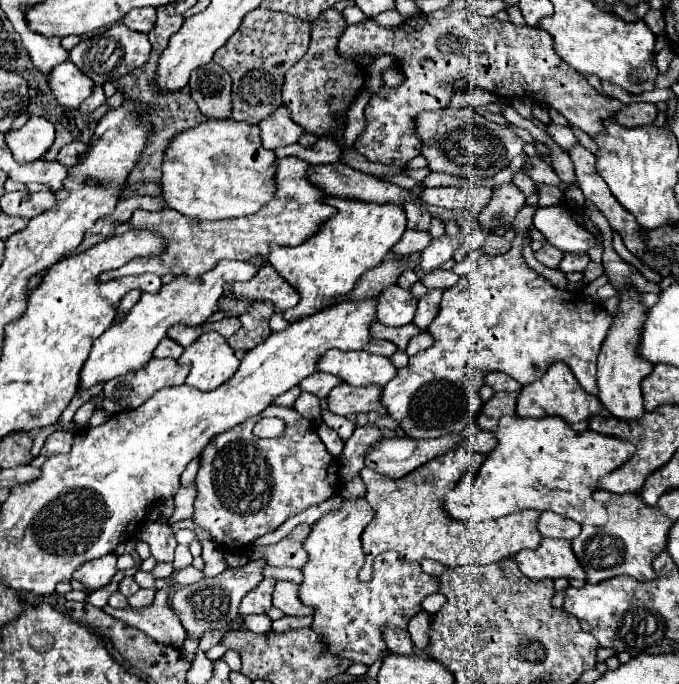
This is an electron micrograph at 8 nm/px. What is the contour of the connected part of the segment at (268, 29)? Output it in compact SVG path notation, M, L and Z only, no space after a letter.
M258 7L244 17L240 29L228 39L228 43L216 51L214 61L224 65L232 81L236 81L236 93L232 97L232 119L258 125L270 117L282 105L282 85L286 71L302 59L310 43L310 21L298 19L290 13L278 13Z

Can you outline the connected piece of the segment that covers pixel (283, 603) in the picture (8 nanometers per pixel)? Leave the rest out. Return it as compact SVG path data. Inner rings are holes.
M276 581L272 603L284 615L312 615L312 609L304 607L300 599L296 599L296 583L290 583L290 581Z

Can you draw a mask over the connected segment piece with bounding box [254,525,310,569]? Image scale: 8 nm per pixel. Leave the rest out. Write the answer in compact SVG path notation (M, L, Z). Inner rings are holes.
M298 525L288 537L284 537L276 545L266 547L254 547L254 557L264 559L272 567L294 567L302 569L306 565L306 551L304 541L310 535L308 525Z

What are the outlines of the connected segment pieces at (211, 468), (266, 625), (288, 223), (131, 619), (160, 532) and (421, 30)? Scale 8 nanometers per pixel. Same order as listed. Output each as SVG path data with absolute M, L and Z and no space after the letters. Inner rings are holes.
M270 405L262 413L246 419L244 423L216 435L200 455L200 469L196 475L196 501L194 501L194 523L204 529L210 539L228 551L240 551L242 547L254 545L262 535L276 531L282 521L300 513L312 505L330 499L338 489L338 461L328 453L320 441L316 429L304 419L294 407ZM262 417L282 417L286 421L286 435L280 439L258 439L252 429Z
M266 613L262 615L250 615L244 619L246 627L254 633L262 633L262 631L270 631L270 625L272 625L272 619L266 619Z
M284 157L278 161L276 167L276 195L274 199L262 207L258 213L240 217L240 219L226 219L226 221L202 221L186 217L174 209L160 209L160 211L134 211L132 219L124 225L124 229L130 229L132 225L136 229L150 229L164 237L168 237L166 249L156 257L142 257L132 259L120 269L108 271L100 275L100 281L110 281L116 277L126 275L144 275L144 273L156 273L164 277L164 271L168 271L172 277L186 277L190 281L200 281L200 277L212 269L222 259L234 259L234 261L250 261L254 257L260 257L264 263L270 255L270 245L300 245L312 235L320 231L320 225L326 223L326 219L334 217L338 211L334 207L326 205L326 193L310 183L308 169L312 165L298 159L298 157Z
M164 587L164 589L156 591L154 603L148 605L148 607L142 607L142 609L132 609L132 607L112 609L110 605L106 605L104 611L108 615L144 631L154 641L180 649L184 639L186 639L186 631L178 623L172 609L168 607L168 593L170 593L170 587Z
M154 521L154 523L140 525L136 531L136 537L150 545L156 561L164 561L164 563L174 561L174 549L178 543L166 521Z
M470 9L462 11L434 11L434 13L420 13L414 15L412 19L404 21L400 29L384 29L376 25L372 19L366 19L356 25L348 25L338 41L338 55L344 59L356 59L356 55L368 55L376 59L378 55L396 55L400 61L400 67L404 71L405 81L400 87L389 88L382 87L378 93L375 93L370 103L364 109L366 115L366 131L358 137L354 143L354 149L362 153L368 161L378 161L386 165L400 165L406 167L406 163L420 155L420 141L414 135L414 115L418 115L424 109L444 109L450 103L450 97L467 87L478 87L486 89L498 97L530 97L536 103L546 103L546 107L556 109L562 113L572 127L582 129L590 137L596 137L602 131L602 123L614 115L616 123L624 127L640 127L648 125L656 119L656 105L652 103L630 103L624 105L620 101L608 101L604 99L596 89L588 85L588 81L582 75L576 75L576 71L568 71L564 63L560 63L560 57L554 51L552 37L538 29L538 27L528 27L528 25L514 25L510 21L498 21L496 17L480 17L478 13Z

